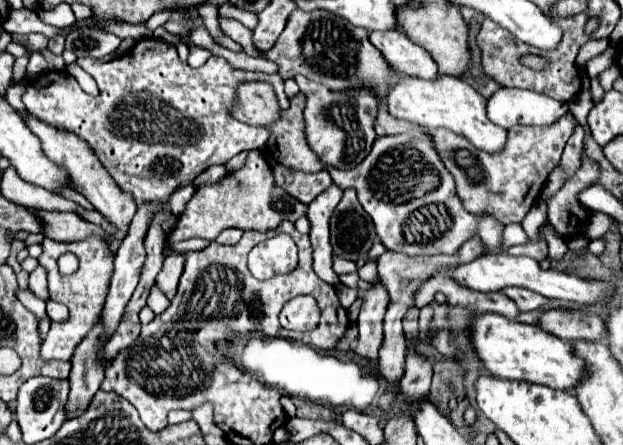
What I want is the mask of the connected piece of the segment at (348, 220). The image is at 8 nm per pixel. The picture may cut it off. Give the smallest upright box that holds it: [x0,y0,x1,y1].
[333,190,375,260]

